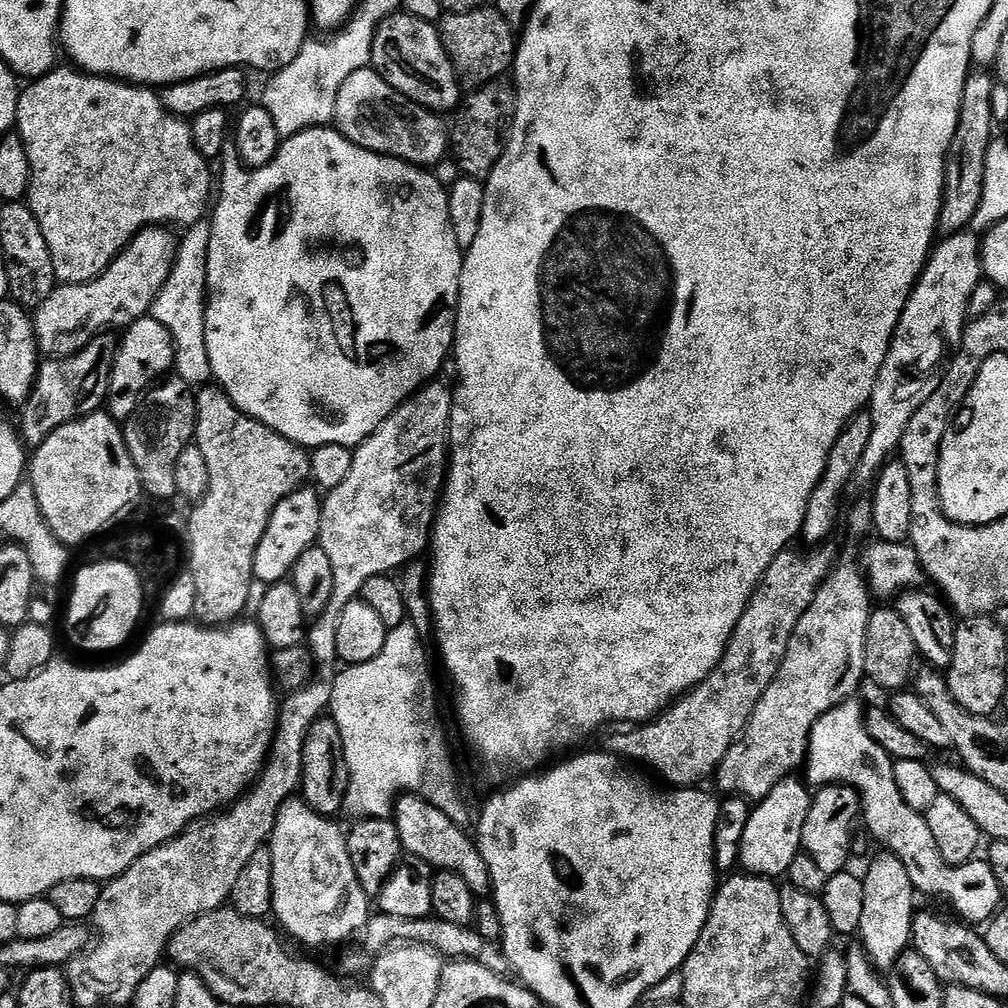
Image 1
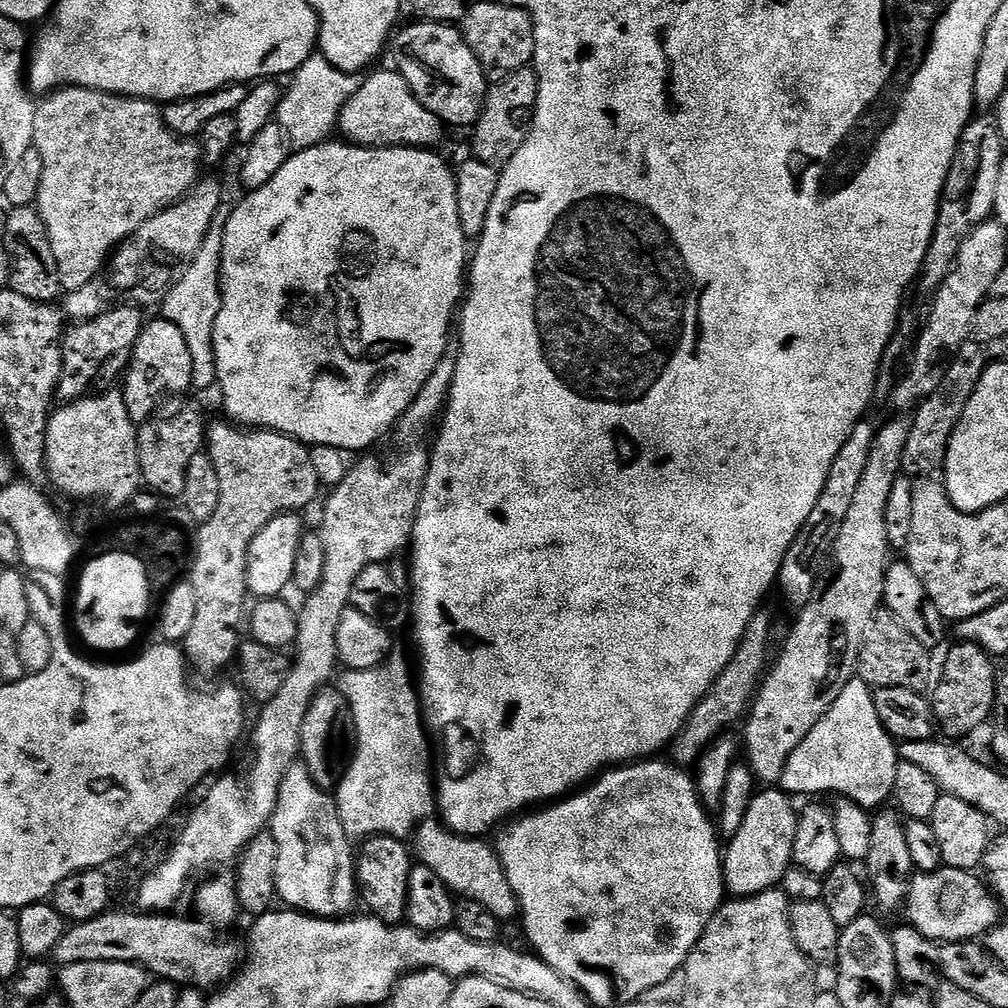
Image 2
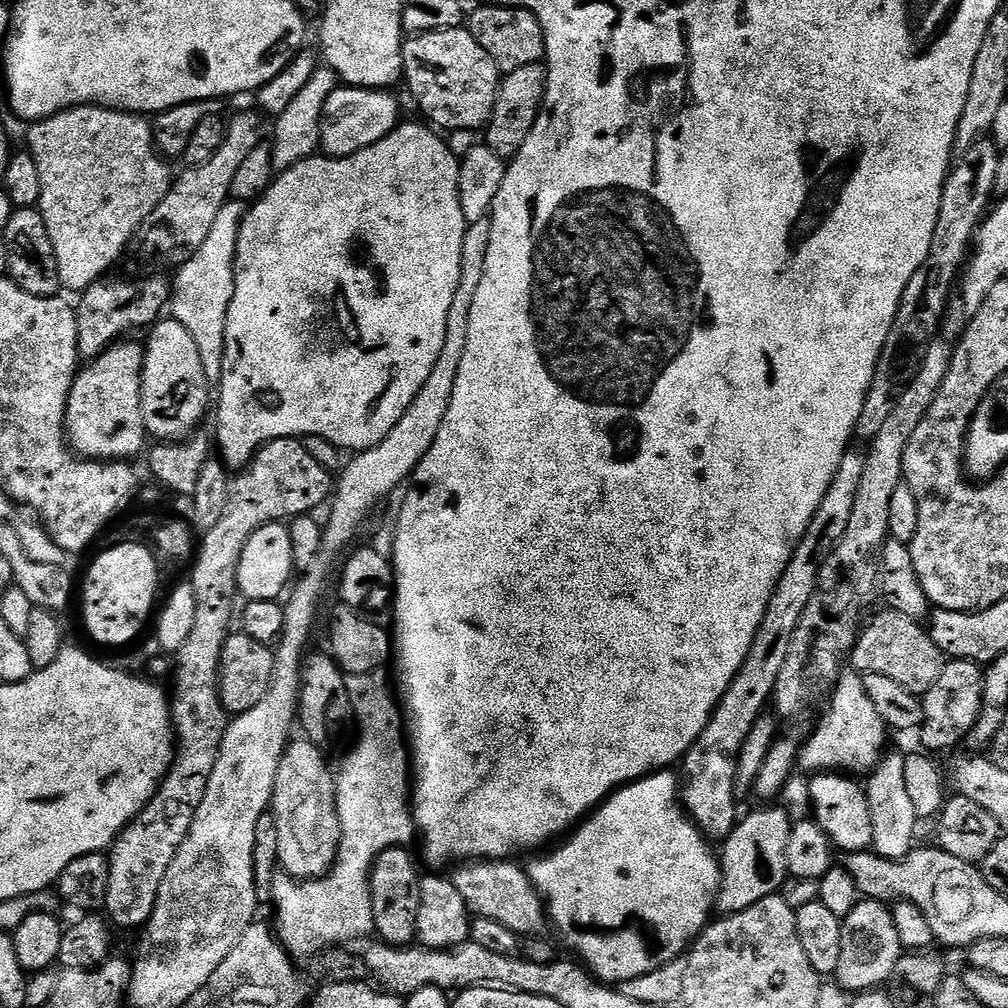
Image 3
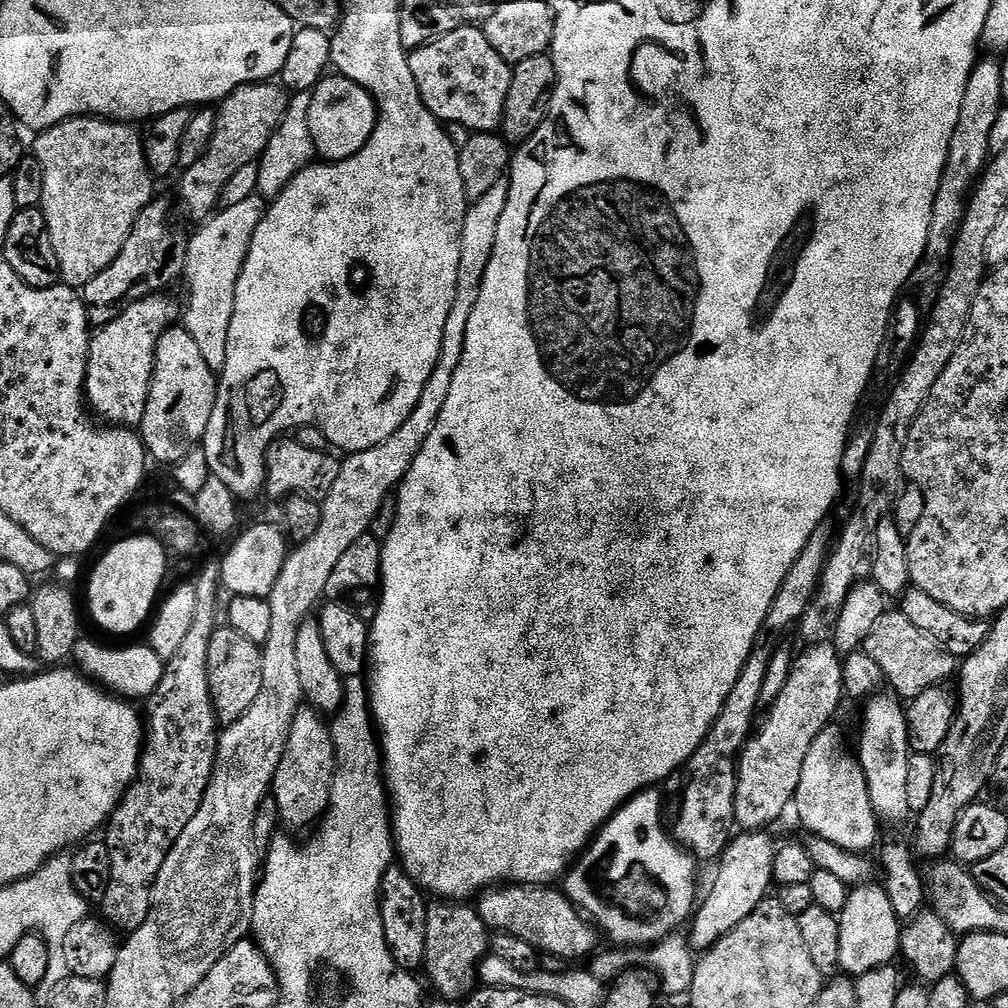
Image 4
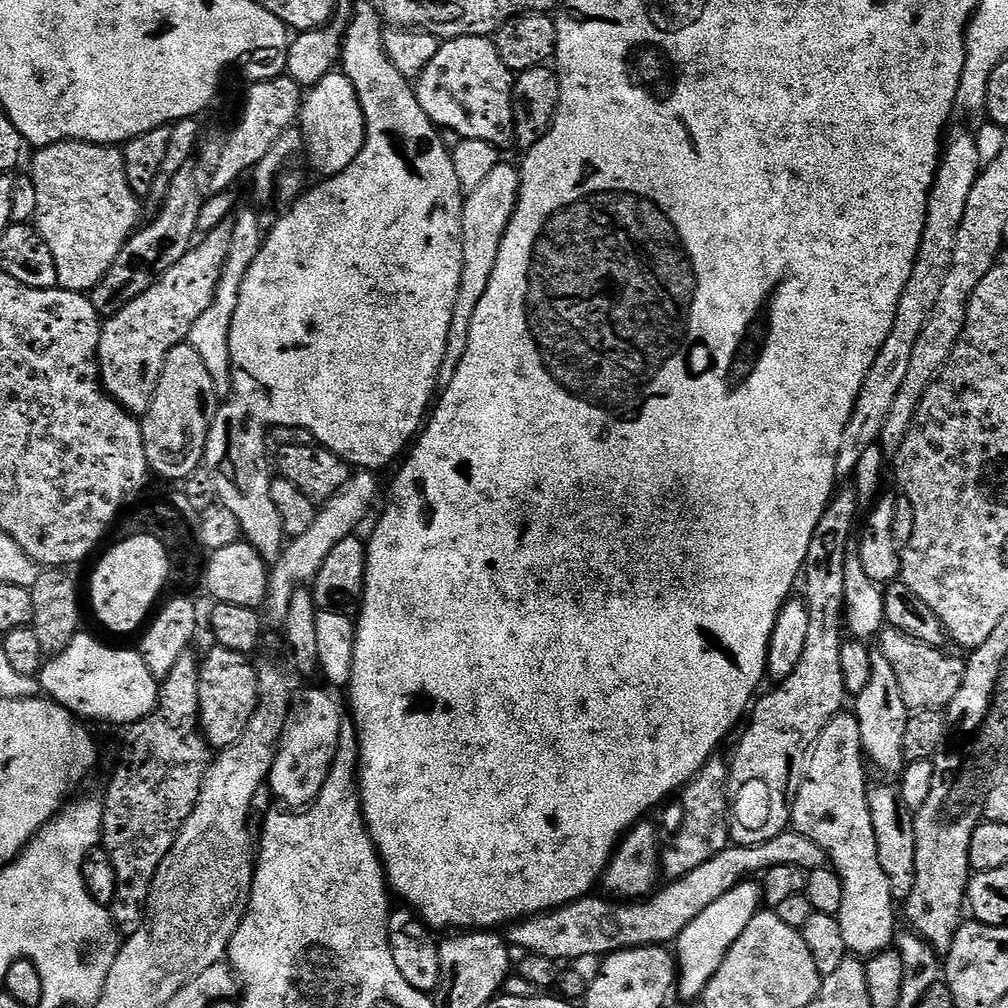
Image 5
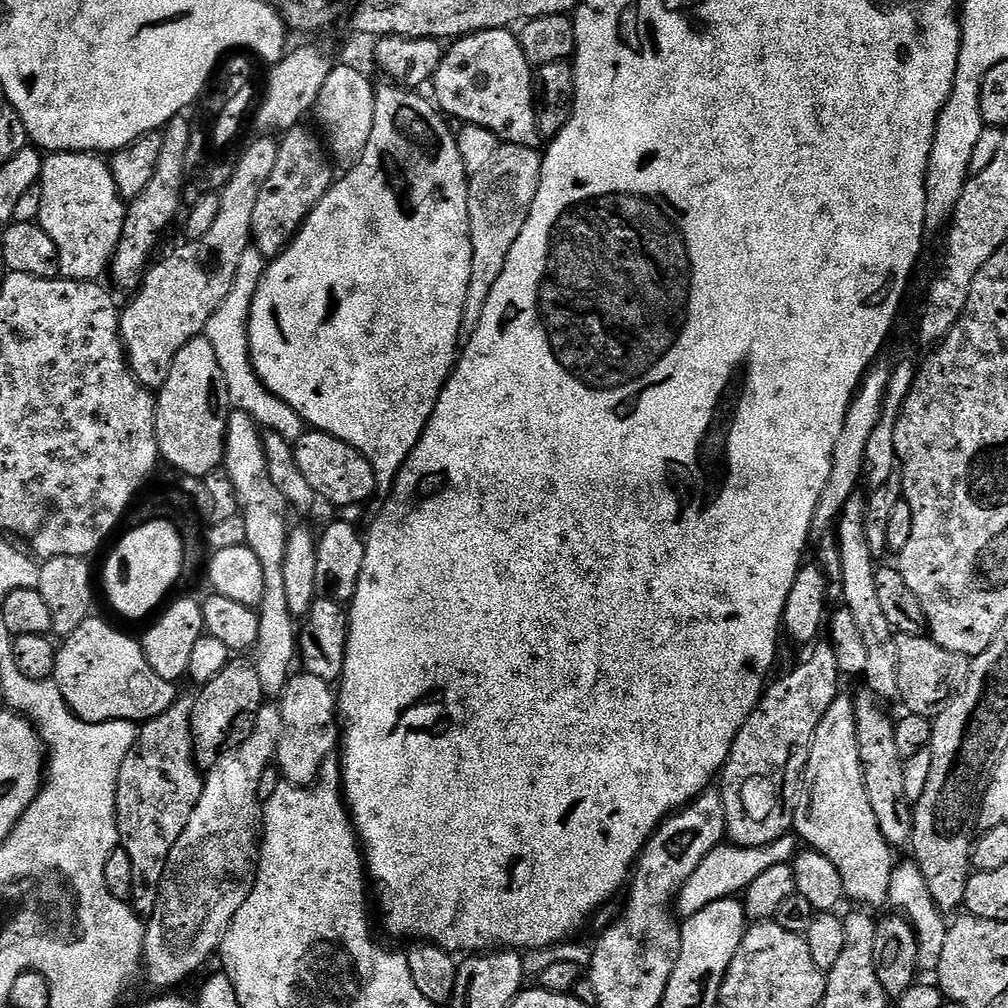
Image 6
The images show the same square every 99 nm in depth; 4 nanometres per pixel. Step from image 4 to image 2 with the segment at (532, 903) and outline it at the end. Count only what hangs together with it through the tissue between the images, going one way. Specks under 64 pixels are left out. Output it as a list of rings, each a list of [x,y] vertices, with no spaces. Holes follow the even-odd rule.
[[[425,818],[416,826],[410,844],[414,849],[415,859],[430,866],[430,870],[438,874],[438,878],[448,887],[449,892],[486,906],[486,910],[490,910],[490,914],[494,914],[501,922],[517,919],[516,895],[506,878],[499,854],[487,839],[459,836],[457,832],[451,832],[449,828],[444,827],[439,819]]]

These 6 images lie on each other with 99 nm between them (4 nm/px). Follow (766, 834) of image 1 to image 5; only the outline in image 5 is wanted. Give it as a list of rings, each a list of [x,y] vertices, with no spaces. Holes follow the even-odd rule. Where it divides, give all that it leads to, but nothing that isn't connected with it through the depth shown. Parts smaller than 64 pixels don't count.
[[[755,879],[743,880],[730,894],[722,894],[718,902],[713,902],[707,910],[702,910],[686,930],[682,930],[675,951],[678,955],[678,996],[684,1000],[699,1001],[703,997],[706,986],[710,986],[710,978],[718,974],[718,966],[730,954],[730,946],[738,942],[742,930],[750,926],[750,918],[762,908],[762,888]]]

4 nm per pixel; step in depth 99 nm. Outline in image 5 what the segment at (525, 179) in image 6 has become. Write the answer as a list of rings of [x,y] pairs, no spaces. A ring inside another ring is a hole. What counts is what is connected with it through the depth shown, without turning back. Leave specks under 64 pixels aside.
[[[502,162],[490,170],[490,174],[478,186],[478,190],[467,193],[464,202],[464,265],[462,266],[462,286],[458,290],[458,302],[454,306],[454,318],[450,322],[450,338],[446,348],[446,358],[442,362],[440,384],[445,385],[454,378],[454,370],[458,370],[458,362],[462,362],[462,354],[466,354],[466,346],[470,342],[470,326],[474,322],[474,310],[478,310],[478,302],[482,302],[482,294],[486,294],[486,286],[490,286],[490,274],[494,274],[494,266],[498,262],[498,250],[502,246],[502,238],[510,226],[520,202],[522,172],[508,162]]]

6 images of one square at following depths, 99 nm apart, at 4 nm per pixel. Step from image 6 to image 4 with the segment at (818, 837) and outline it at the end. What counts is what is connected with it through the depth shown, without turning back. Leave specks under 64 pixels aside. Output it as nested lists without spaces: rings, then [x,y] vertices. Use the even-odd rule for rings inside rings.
[[[836,727],[824,728],[822,734],[814,738],[810,754],[806,754],[806,762],[802,762],[794,812],[800,815],[805,833],[826,838],[826,842],[834,842],[834,846],[842,846],[842,850],[868,854],[872,847],[877,847],[876,812],[872,809],[860,761],[853,749],[852,752],[848,749],[843,730]],[[869,882],[853,887],[848,893],[846,906],[838,913],[838,919],[842,934],[841,973],[855,978],[870,970],[887,968],[895,961],[892,959],[900,956],[902,921],[894,914],[894,906],[890,906],[890,898],[879,883]]]

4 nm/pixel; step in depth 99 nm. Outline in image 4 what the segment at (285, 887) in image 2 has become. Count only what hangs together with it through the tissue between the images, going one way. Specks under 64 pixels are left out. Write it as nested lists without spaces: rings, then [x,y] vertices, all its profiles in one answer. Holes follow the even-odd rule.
[[[301,706],[298,714],[294,714],[286,754],[282,754],[282,762],[274,774],[270,789],[270,795],[278,802],[280,823],[285,829],[308,828],[312,823],[313,827],[323,817],[328,810],[335,773],[336,747],[329,721],[317,709]]]

